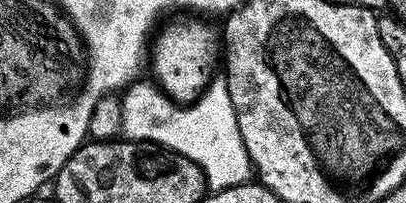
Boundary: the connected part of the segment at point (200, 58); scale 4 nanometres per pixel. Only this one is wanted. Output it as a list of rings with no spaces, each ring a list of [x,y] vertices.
[[[185,17],[185,18],[189,18],[189,19],[173,19],[170,21],[169,24],[166,25],[165,28],[163,28],[164,26],[162,26],[160,30],[156,32],[156,35],[158,34],[157,40],[155,40],[153,43],[153,75],[154,77],[152,76],[152,78],[155,80],[156,86],[159,87],[161,91],[165,92],[166,95],[168,95],[171,99],[174,100],[174,102],[179,103],[179,104],[190,104],[193,102],[193,100],[197,99],[201,95],[201,92],[204,91],[205,88],[208,87],[211,82],[211,74],[209,75],[209,70],[212,69],[213,62],[215,62],[216,59],[218,62],[218,59],[219,59],[218,32],[216,35],[216,33],[213,32],[212,29],[209,28],[208,25],[205,24],[203,20],[201,20],[204,18],[201,18],[201,17]]]

